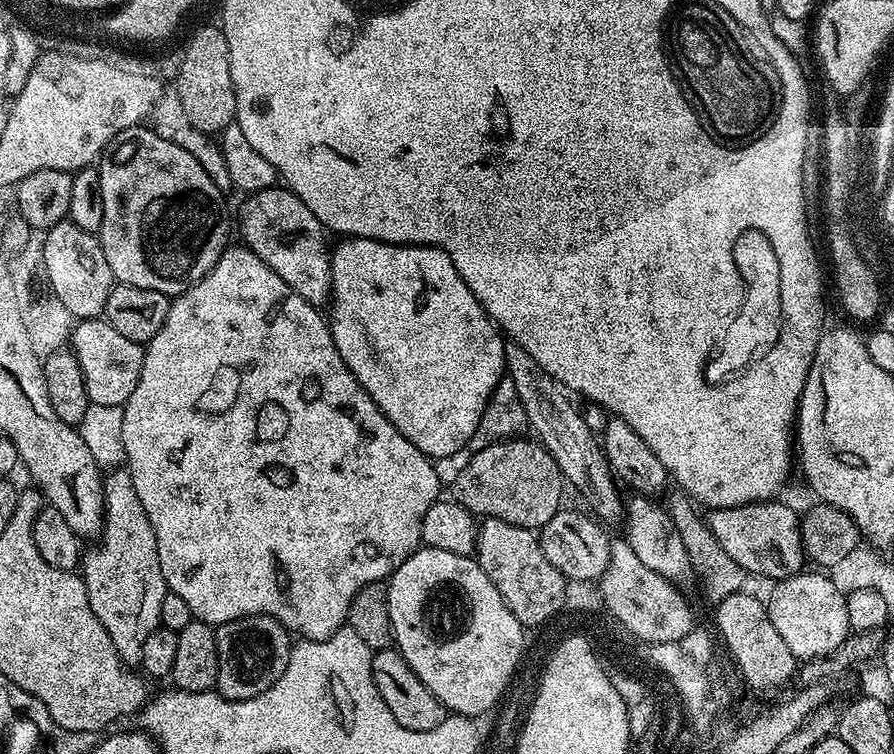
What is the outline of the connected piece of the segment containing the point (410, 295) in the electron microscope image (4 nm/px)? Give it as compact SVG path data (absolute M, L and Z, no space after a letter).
M344 238L339 241L341 244L331 249L330 259L332 262L332 294L330 297L330 327L334 346L338 354L342 354L342 362L358 378L358 382L374 398L376 405L386 414L388 421L395 426L398 434L402 434L422 454L426 454L433 461L441 462L447 456L456 456L460 451L468 448L470 438L474 430L478 430L478 422L482 418L482 410L486 410L486 402L490 394L498 386L498 382L505 379L506 369L504 367L504 346L505 337L499 328L492 323L486 309L480 305L478 298L466 286L466 282L460 277L460 272L454 270L454 262L441 248L429 248L418 244L387 244L381 240L371 240L370 238Z

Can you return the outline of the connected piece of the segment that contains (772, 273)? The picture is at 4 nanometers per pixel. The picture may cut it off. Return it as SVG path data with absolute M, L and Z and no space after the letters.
M747 228L734 240L732 251L740 280L744 283L744 301L725 325L718 349L704 365L704 379L709 384L721 384L746 368L762 351L772 347L780 337L781 271L778 256L766 234L757 228Z

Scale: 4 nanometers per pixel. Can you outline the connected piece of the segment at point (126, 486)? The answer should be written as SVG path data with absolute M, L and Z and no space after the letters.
M112 470L104 476L104 529L100 531L97 546L93 552L85 551L82 556L82 579L88 597L90 598L90 610L94 610L94 618L106 626L106 634L110 634L110 642L114 642L114 650L118 650L120 659L129 666L139 665L142 658L142 646L151 632L161 627L160 615L162 614L162 598L166 598L168 593L168 583L162 578L162 566L158 562L158 542L154 538L154 526L150 526L150 518L146 518L146 510L142 510L142 501L138 498L138 493L134 490L134 482L126 470Z

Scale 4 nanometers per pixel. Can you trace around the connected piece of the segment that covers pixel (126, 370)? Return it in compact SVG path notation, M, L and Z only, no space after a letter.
M81 320L75 325L70 339L70 351L82 366L82 378L86 382L86 394L91 403L105 406L120 406L134 394L138 378L142 374L145 345L130 342L123 334L118 334L107 320Z

